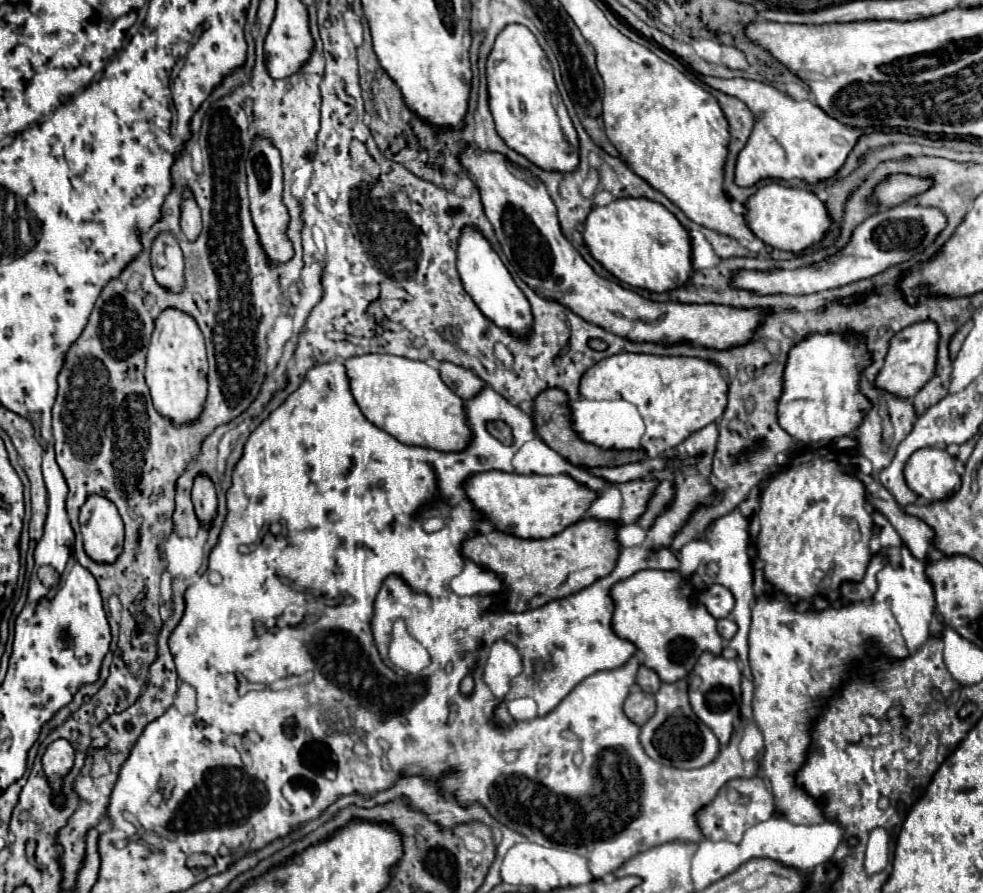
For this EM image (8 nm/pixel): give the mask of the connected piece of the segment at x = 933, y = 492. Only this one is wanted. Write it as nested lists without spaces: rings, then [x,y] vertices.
[[[919,448],[905,466],[907,486],[921,498],[935,502],[955,494],[961,476],[955,470],[955,458],[941,448]]]

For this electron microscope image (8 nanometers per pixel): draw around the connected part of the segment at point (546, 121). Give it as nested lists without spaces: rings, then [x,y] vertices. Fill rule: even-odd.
[[[511,24],[497,36],[487,60],[489,106],[505,144],[529,162],[549,172],[575,172],[579,166],[579,136],[557,92],[551,62],[529,28]]]

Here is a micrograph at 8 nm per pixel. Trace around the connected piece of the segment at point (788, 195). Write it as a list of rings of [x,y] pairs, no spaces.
[[[767,184],[759,188],[745,204],[747,208],[747,226],[753,234],[763,240],[767,246],[777,250],[787,250],[793,254],[801,254],[803,250],[811,248],[819,240],[825,238],[831,226],[831,214],[827,206],[809,190],[805,188],[791,188],[781,184]]]

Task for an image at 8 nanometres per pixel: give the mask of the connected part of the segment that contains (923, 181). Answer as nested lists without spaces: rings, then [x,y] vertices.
[[[899,174],[899,176],[893,176],[885,182],[881,182],[875,188],[875,198],[883,208],[891,208],[891,206],[911,200],[913,196],[925,192],[931,186],[933,186],[933,182],[929,178],[915,178],[915,176]]]

